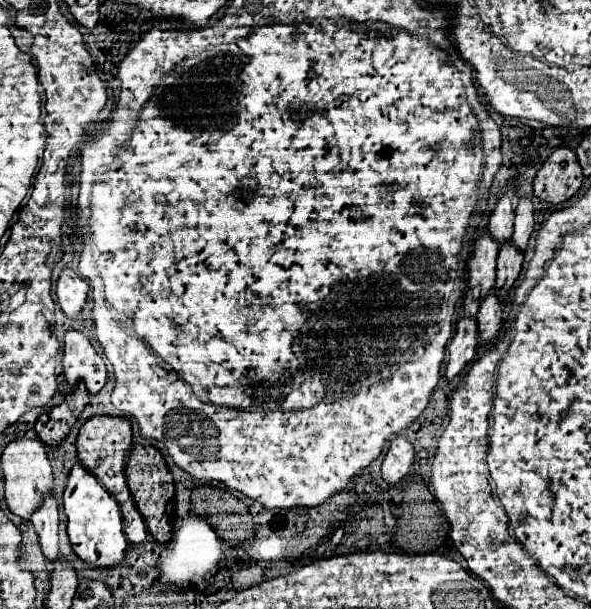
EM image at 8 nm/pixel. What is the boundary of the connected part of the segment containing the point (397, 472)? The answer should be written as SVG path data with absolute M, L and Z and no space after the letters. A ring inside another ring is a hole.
M395 436L391 440L389 452L387 452L385 460L383 460L383 468L381 468L383 478L389 484L397 484L411 470L413 456L415 456L413 444L405 436Z

